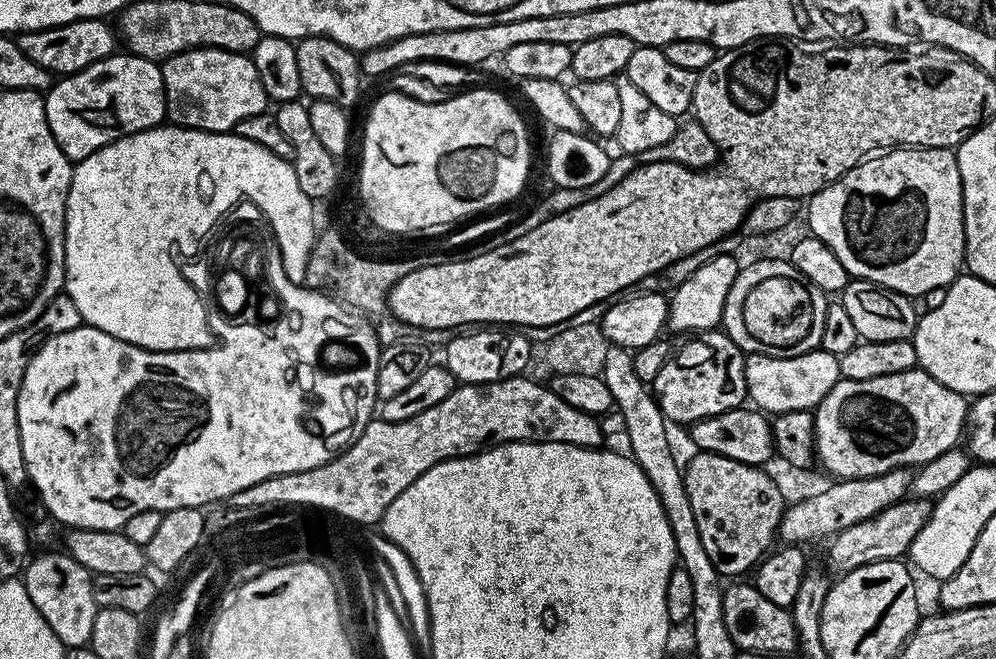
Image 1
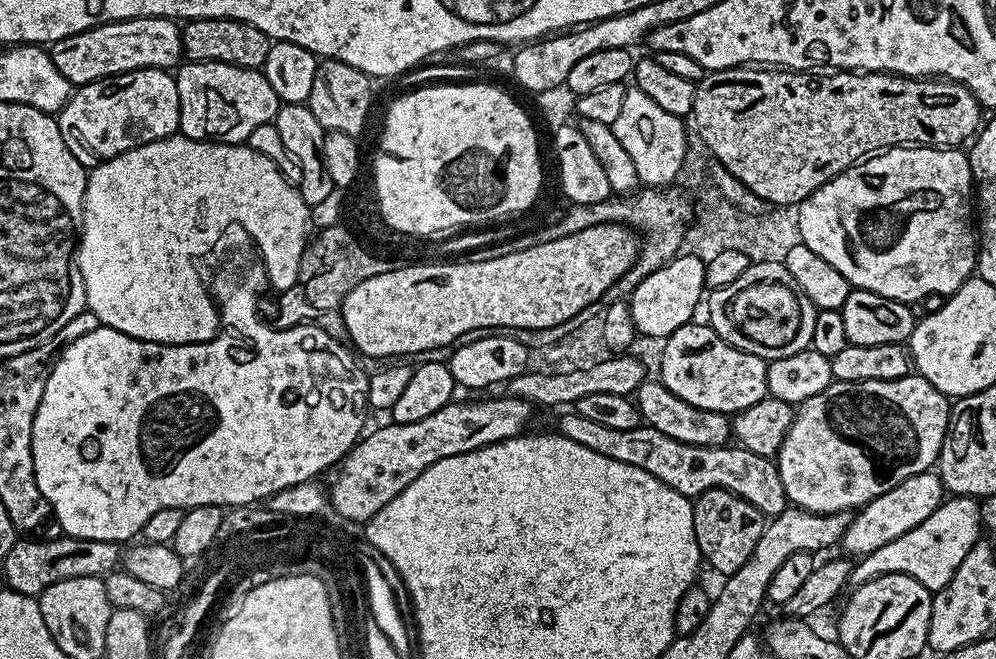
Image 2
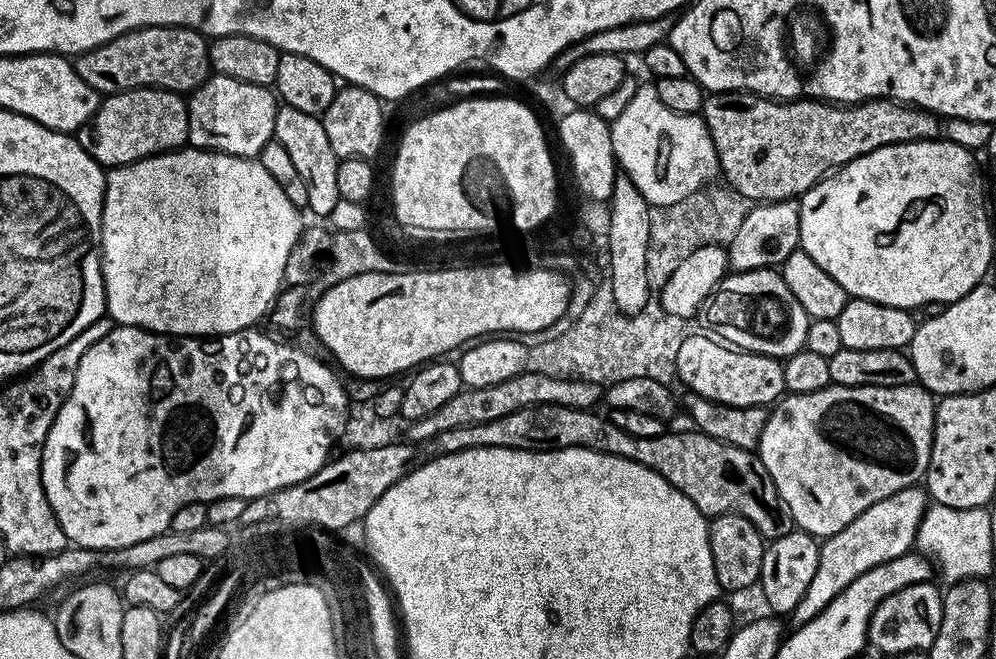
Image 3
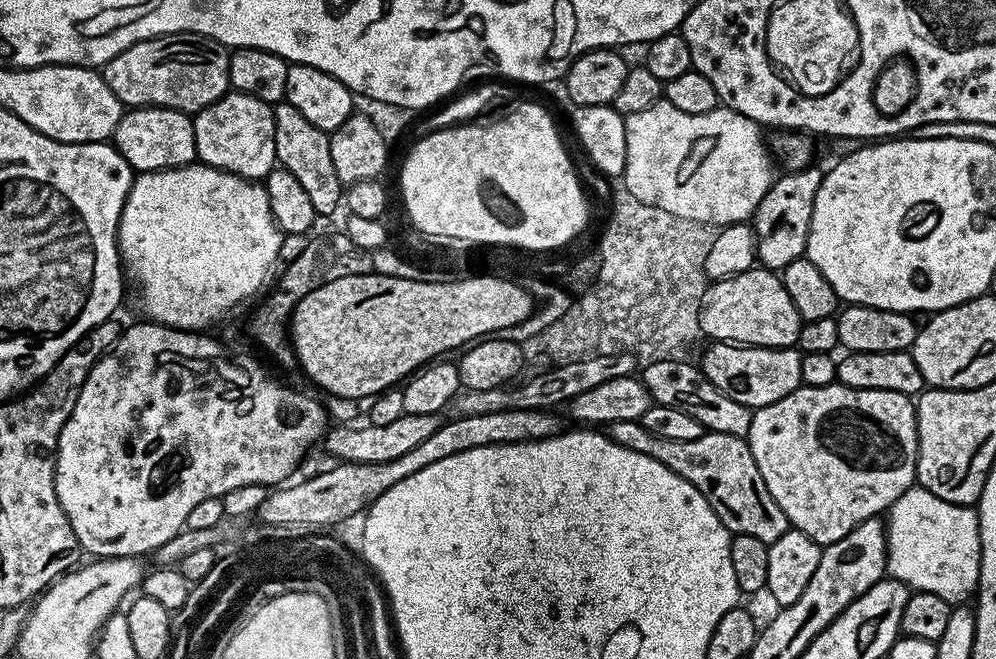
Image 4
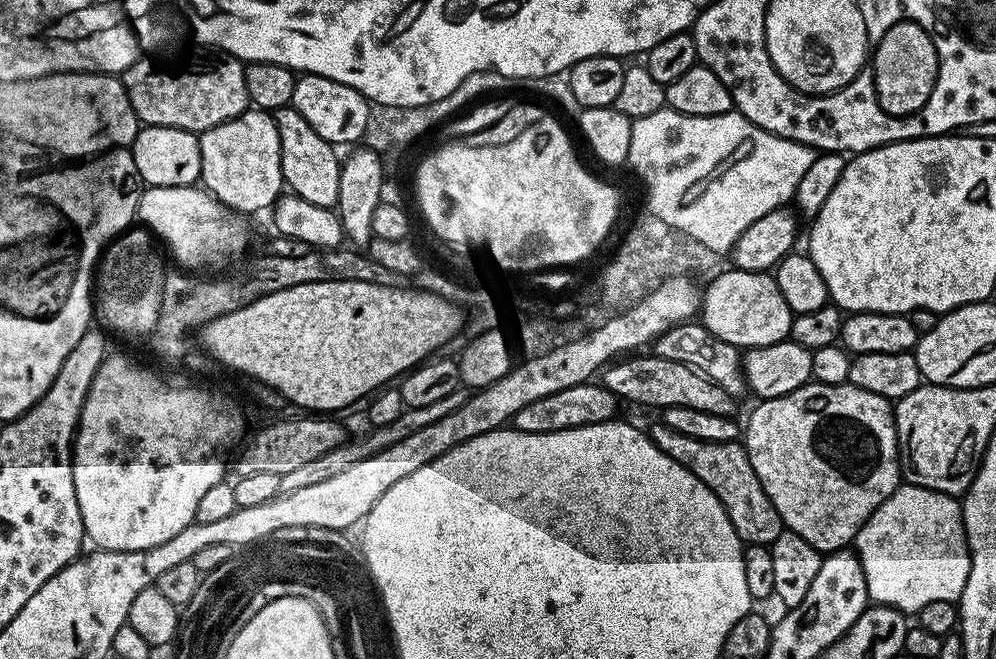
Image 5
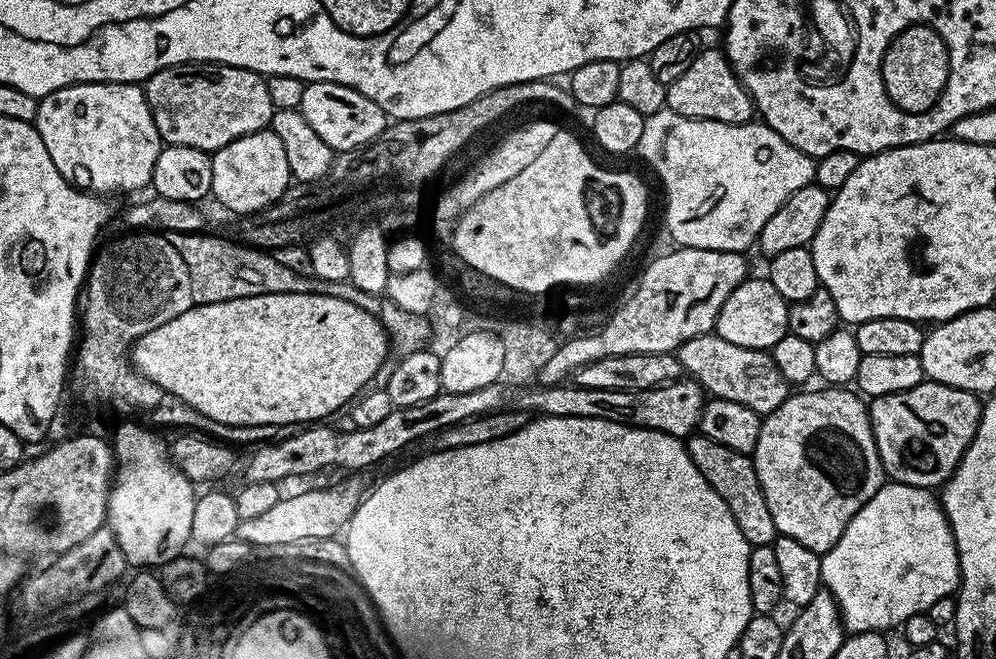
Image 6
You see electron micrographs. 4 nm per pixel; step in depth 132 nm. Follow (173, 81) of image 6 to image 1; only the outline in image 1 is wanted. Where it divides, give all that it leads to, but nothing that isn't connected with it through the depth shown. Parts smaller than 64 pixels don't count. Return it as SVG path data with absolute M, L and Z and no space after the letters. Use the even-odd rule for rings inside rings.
M104 18L75 20L53 28L21 32L15 37L15 41L22 50L22 54L26 54L26 58L30 58L30 62L38 62L38 66L51 72L53 77L63 78L86 70L86 66L94 66L94 62L104 60L117 51L118 32L113 25L111 28L108 23L109 21Z

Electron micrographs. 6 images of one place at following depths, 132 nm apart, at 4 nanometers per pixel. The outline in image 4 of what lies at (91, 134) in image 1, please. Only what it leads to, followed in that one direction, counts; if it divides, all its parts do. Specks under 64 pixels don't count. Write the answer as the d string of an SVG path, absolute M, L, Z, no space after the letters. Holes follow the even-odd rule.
M128 108L121 116L110 140L126 158L133 173L157 172L163 168L180 168L196 160L193 117L169 108Z

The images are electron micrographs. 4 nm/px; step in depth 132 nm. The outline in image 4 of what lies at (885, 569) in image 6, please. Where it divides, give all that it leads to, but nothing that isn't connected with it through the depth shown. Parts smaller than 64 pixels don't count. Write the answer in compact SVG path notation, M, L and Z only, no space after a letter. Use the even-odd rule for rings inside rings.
M913 486L886 513L887 575L917 592L938 594L953 606L971 601L980 587L980 517L975 507L946 502Z

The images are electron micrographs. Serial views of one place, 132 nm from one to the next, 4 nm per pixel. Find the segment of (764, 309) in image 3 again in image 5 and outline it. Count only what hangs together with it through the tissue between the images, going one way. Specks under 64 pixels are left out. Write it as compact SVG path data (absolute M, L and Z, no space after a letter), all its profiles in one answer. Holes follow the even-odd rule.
M733 267L731 271L724 272L721 276L713 275L708 289L703 289L698 312L701 317L704 315L704 327L722 338L722 342L730 342L741 350L765 348L789 339L794 314L790 306L786 306L782 290L778 290L775 275L767 272L747 272L737 267Z

